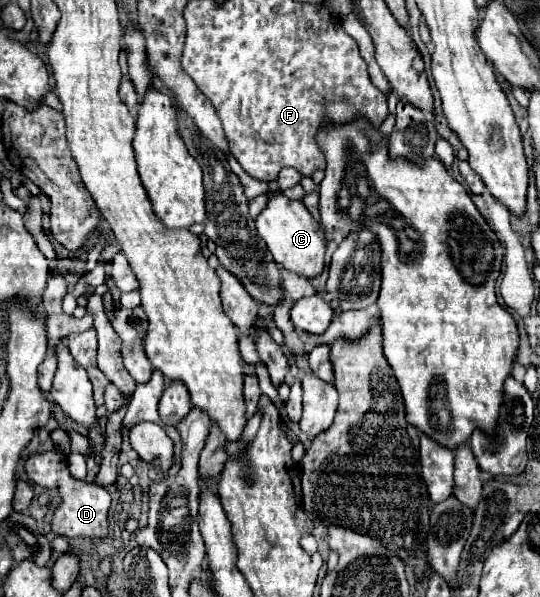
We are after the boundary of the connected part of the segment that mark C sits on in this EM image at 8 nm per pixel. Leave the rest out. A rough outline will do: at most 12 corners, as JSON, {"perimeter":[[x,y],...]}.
{"perimeter":[[267,191],[255,219],[273,259],[319,275],[325,233],[303,201]]}

